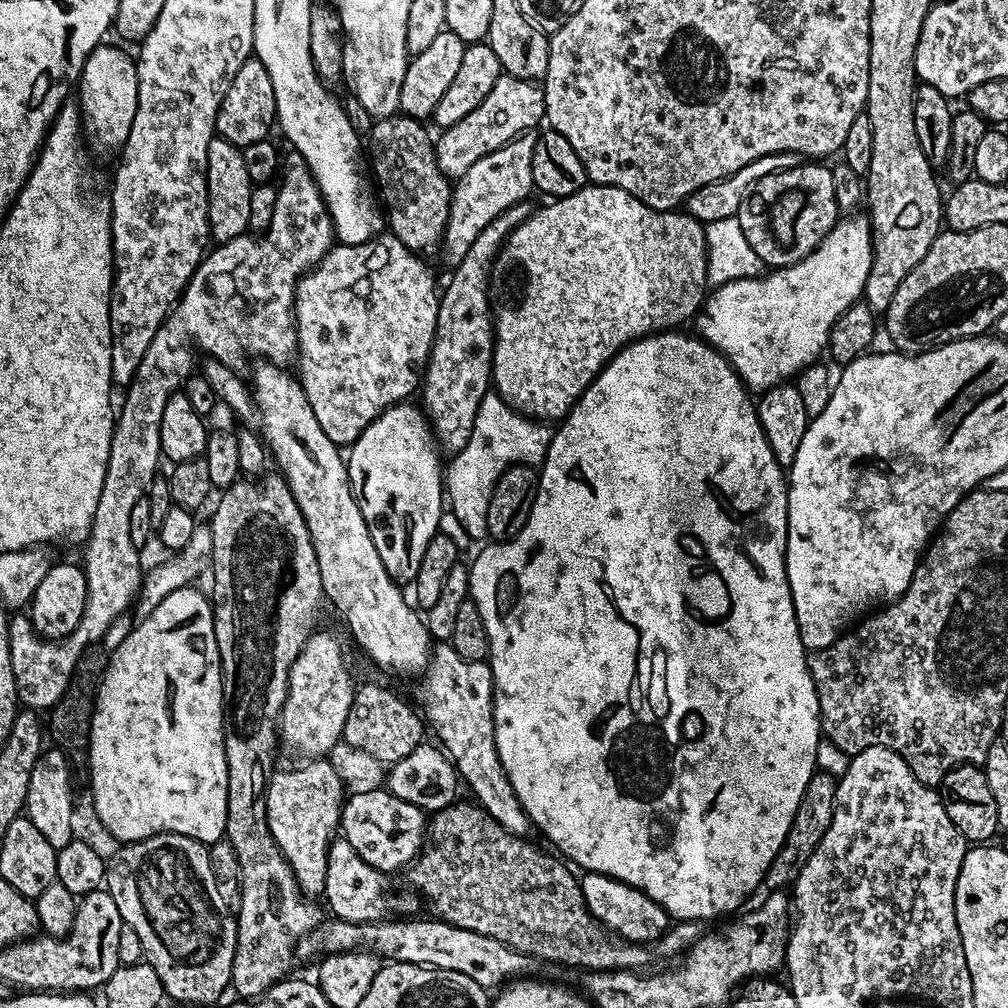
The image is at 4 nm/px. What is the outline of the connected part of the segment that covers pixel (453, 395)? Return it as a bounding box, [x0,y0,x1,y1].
[422,202,534,454]

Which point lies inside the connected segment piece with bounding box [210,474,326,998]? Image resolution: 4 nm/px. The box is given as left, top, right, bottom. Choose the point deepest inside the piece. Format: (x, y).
(266, 592)

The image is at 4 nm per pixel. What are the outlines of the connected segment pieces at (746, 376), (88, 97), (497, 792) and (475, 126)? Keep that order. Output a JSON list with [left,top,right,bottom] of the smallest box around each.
[[698,214,872,390],[78,42,138,154],[415,642,530,837],[434,74,544,178]]

